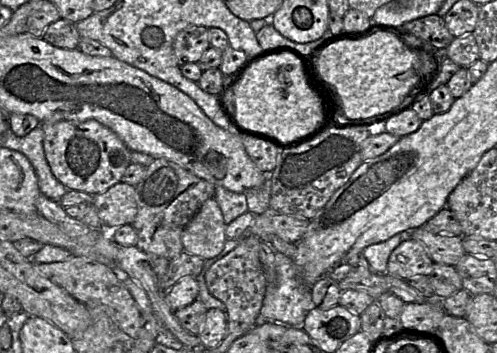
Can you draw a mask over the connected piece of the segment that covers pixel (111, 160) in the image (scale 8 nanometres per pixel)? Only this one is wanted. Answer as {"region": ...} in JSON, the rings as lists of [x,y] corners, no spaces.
{"region":[[[93,119],[82,123],[59,121],[52,124],[40,124],[39,126],[44,132],[43,148],[51,172],[68,190],[97,195],[121,181],[130,164],[130,150],[109,128]]]}

